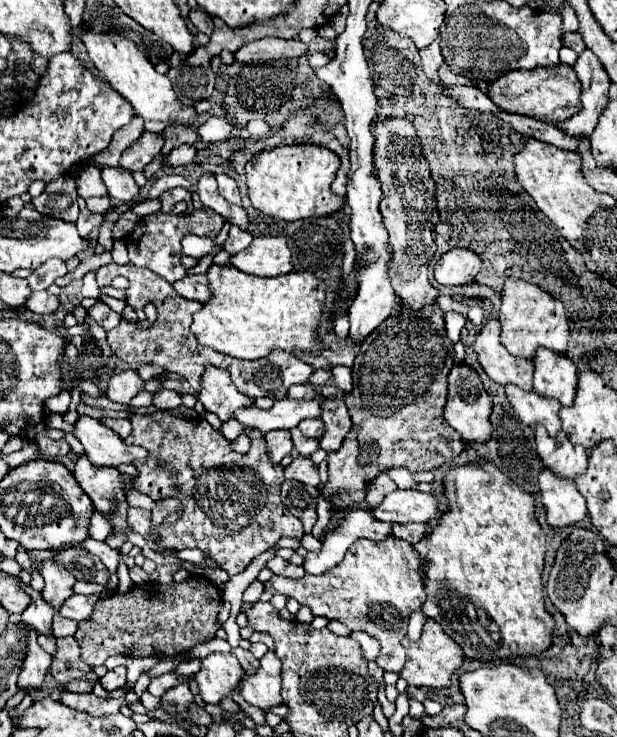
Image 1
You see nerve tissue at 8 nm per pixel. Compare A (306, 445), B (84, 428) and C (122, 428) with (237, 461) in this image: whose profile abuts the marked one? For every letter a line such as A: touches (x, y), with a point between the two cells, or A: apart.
A: apart
B: touches (136, 445)
C: touches (131, 429)

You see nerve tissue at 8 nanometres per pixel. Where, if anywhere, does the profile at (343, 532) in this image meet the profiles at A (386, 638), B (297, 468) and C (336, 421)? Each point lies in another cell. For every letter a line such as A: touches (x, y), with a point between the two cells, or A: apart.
A: touches (346, 551)
B: apart
C: apart

